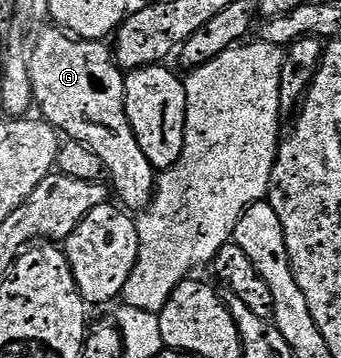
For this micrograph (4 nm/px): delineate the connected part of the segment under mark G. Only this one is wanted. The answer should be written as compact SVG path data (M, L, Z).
M58 27L50 28L40 31L27 58L31 95L37 109L39 105L43 112L40 113L42 120L59 130L64 138L80 141L93 151L93 155L97 155L97 159L101 159L110 188L115 197L119 196L118 204L124 210L146 210L155 195L157 170L149 163L149 159L145 159L145 151L141 151L141 143L137 143L133 127L127 118L124 70L117 66L112 50L108 46L106 49L103 41L76 39Z

